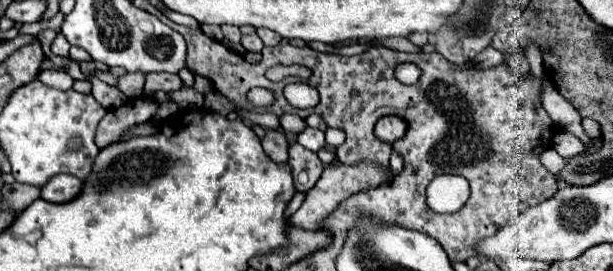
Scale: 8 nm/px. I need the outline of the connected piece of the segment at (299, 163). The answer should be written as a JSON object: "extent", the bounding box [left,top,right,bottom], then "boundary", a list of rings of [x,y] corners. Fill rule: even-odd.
{"extent":[287,142,323,190],"boundary":[[[297,142],[289,144],[289,160],[287,160],[287,164],[293,168],[293,176],[297,176],[299,170],[307,170],[307,174],[309,174],[307,186],[301,186],[299,182],[295,182],[297,190],[309,190],[319,180],[319,176],[323,172],[323,166],[321,166],[321,160],[317,158],[317,154],[303,148]]]}

